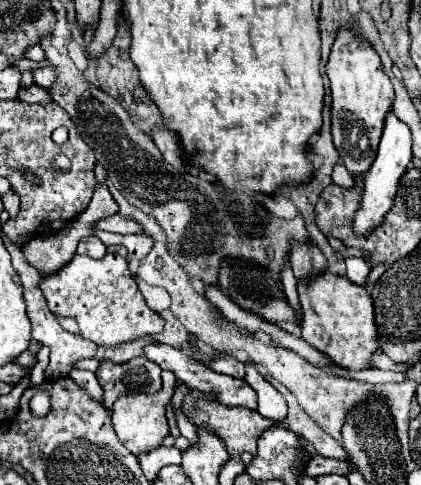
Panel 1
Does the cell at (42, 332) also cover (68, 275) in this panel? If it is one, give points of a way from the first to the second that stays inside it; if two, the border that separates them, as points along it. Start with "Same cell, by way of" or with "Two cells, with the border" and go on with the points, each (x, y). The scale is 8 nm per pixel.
Two cells, with the border (42, 277), (39, 282), (41, 290), (47, 299), (49, 310), (56, 315)

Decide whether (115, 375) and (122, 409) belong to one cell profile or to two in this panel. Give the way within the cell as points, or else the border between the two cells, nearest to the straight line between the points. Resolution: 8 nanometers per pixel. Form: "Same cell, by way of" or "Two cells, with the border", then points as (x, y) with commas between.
Two cells, with the border (110, 411), (112, 411), (116, 399), (124, 395), (157, 393), (162, 389), (162, 370)

